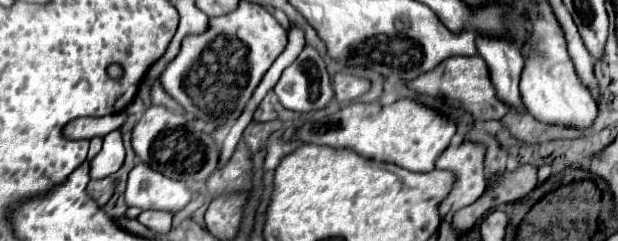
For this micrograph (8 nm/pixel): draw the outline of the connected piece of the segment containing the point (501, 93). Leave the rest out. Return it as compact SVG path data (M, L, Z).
M477 36L477 52L489 66L489 74L497 98L509 108L513 108L515 112L525 112L519 94L519 80L525 60L519 54L519 50L511 50L507 42L495 42Z

